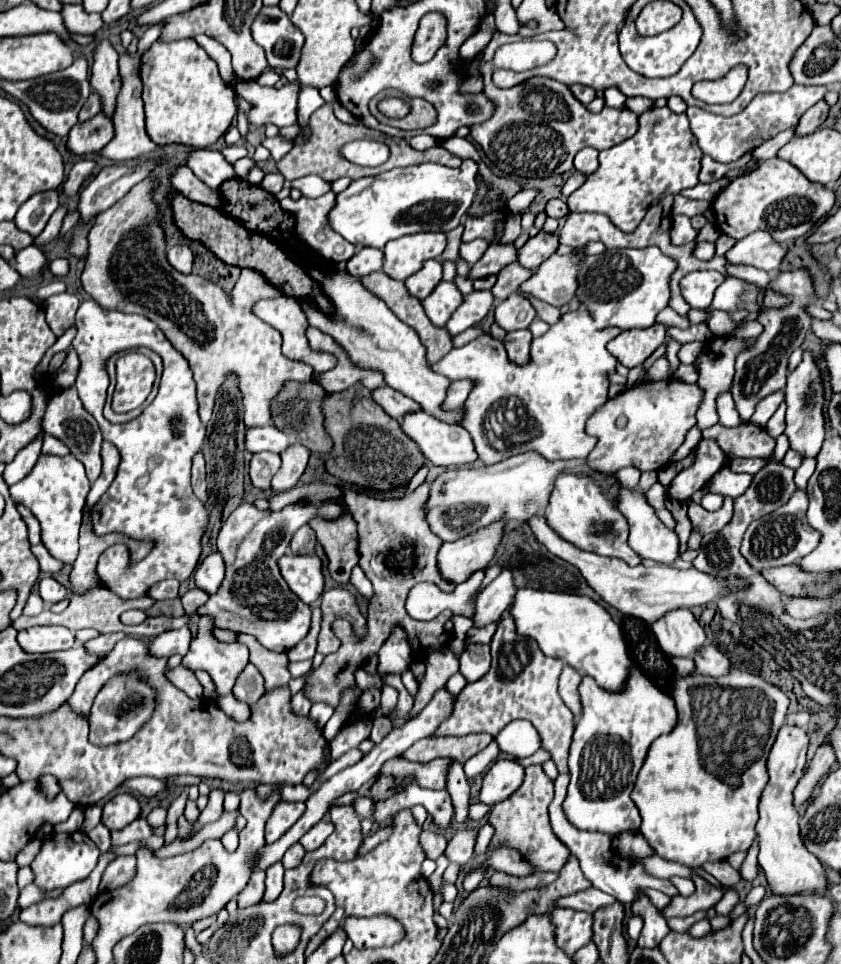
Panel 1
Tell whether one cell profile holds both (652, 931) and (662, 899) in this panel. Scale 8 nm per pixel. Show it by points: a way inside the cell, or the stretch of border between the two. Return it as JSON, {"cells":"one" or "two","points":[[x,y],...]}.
{"cells":"two","points":[[637,897],[640,897],[641,895],[648,897],[651,900],[651,903],[661,912]]}

